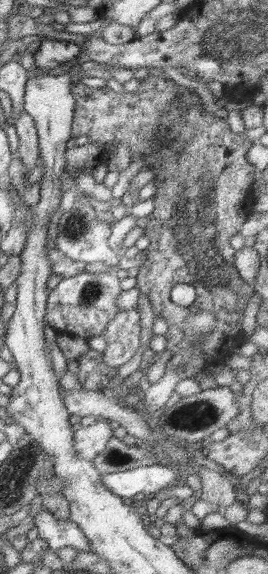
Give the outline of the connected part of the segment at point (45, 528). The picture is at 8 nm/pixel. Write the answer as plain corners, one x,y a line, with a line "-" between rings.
37,502
30,509
29,515
35,518
34,525
39,530
38,538
43,539
54,552
65,547
77,550
87,550
90,547
89,539
73,521
57,520

